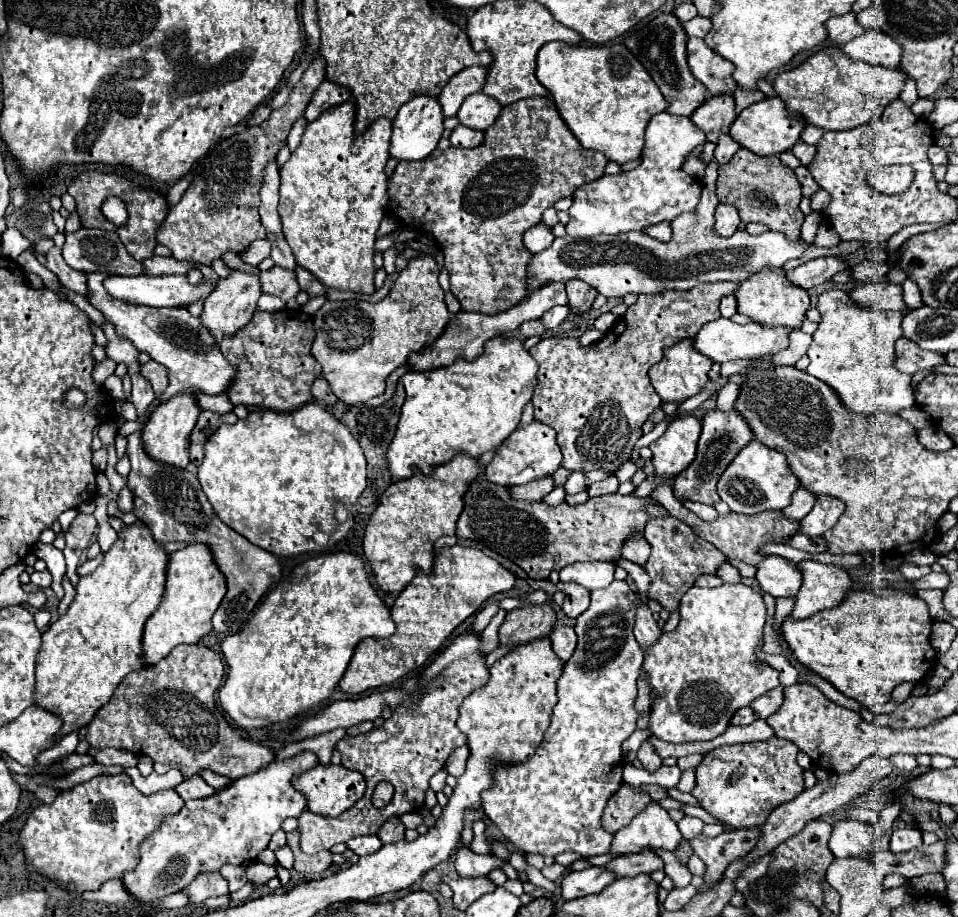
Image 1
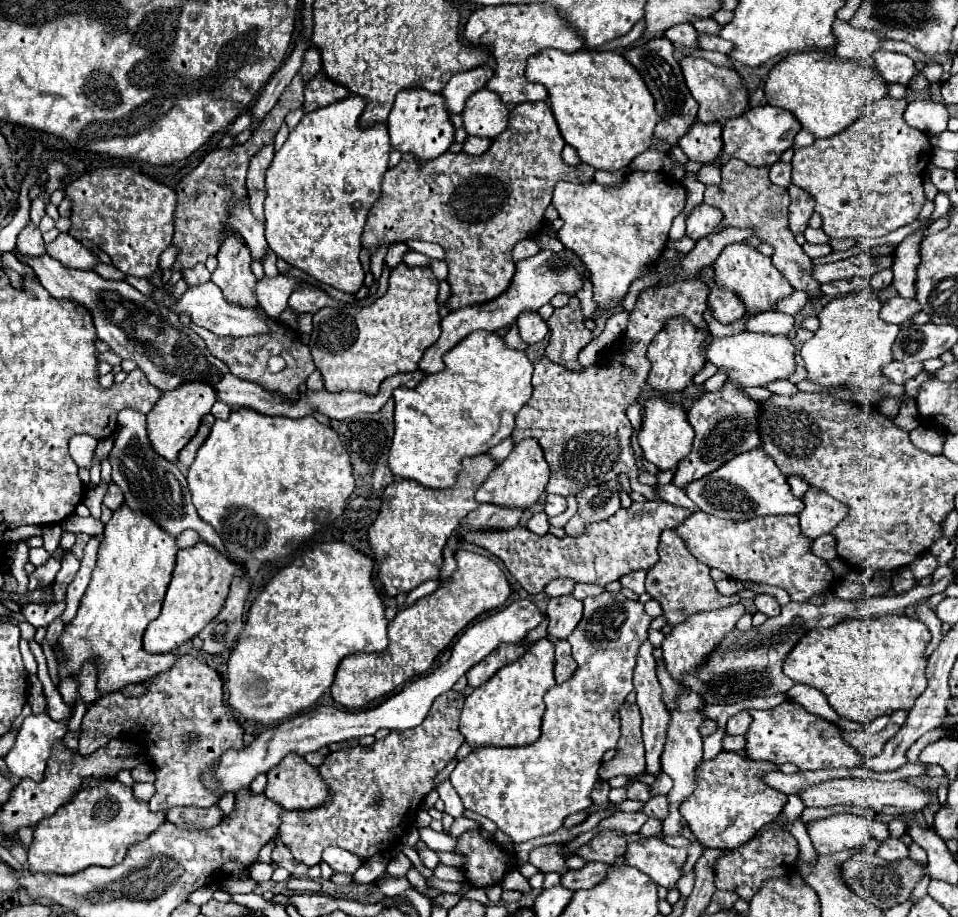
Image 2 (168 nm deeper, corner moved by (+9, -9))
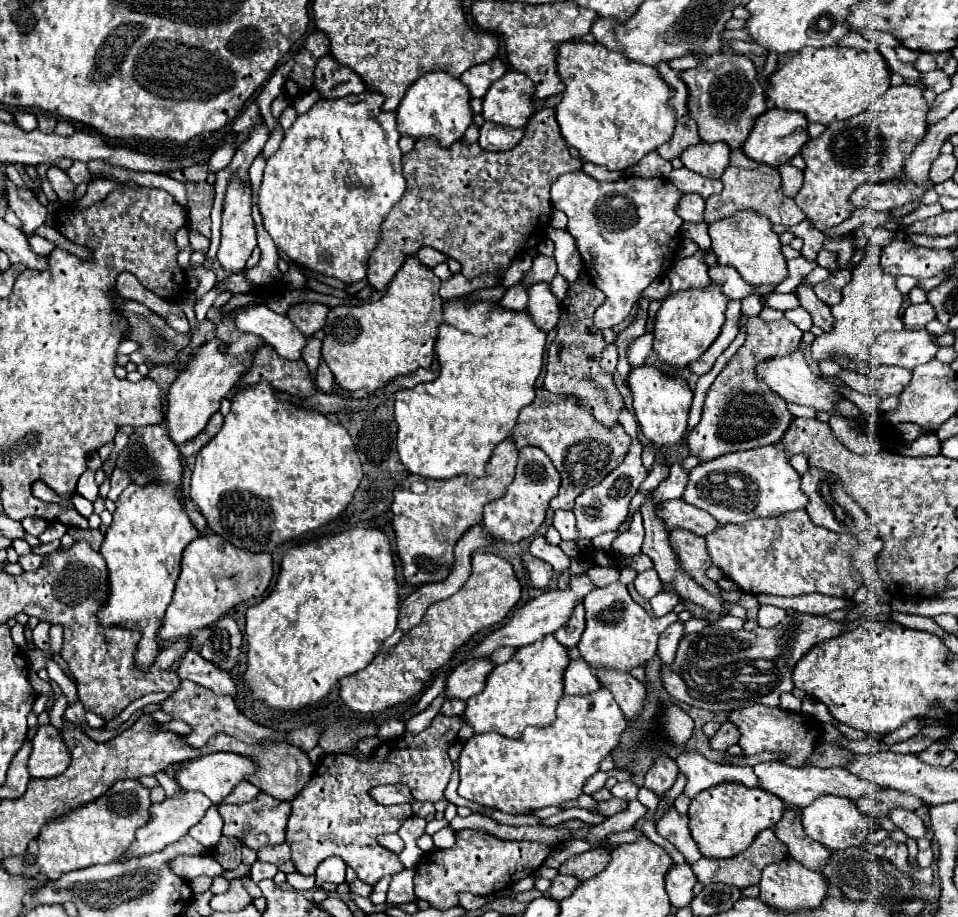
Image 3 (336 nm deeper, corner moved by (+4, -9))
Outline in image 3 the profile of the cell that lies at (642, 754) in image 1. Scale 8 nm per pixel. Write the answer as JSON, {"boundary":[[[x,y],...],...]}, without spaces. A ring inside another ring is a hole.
{"boundary":[[[602,673],[600,681],[606,681],[606,685],[610,685],[610,691],[614,693],[614,699],[620,705],[626,721],[636,721],[644,709],[644,685],[628,673]]]}

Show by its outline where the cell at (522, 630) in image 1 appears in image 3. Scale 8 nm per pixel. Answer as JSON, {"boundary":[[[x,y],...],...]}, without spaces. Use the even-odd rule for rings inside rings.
{"boundary":[[[474,659],[474,661],[466,661],[466,663],[458,665],[448,675],[448,681],[446,681],[448,699],[458,697],[458,699],[466,701],[468,697],[482,693],[484,685],[486,685],[486,677],[492,669],[494,669],[492,659]]]}

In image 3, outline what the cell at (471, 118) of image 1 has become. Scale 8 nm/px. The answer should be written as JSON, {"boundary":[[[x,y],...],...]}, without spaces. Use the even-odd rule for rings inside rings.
{"boundary":[[[508,71],[502,79],[494,81],[494,85],[490,85],[488,93],[484,95],[482,117],[486,121],[492,121],[492,123],[504,125],[504,127],[524,127],[536,109],[536,101],[532,99],[532,93],[534,93],[532,89],[534,89],[534,83],[526,75],[520,75],[516,71]]]}

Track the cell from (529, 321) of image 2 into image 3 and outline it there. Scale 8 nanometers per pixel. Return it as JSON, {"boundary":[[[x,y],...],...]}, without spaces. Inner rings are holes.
{"boundary":[[[532,285],[528,289],[528,307],[526,307],[528,315],[532,317],[534,325],[544,331],[550,333],[556,323],[558,323],[558,315],[560,315],[560,307],[550,291],[550,285]]]}

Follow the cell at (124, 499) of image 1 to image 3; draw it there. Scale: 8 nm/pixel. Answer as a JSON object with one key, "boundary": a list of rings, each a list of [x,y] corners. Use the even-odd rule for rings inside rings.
{"boundary":[[[114,469],[112,477],[110,477],[110,493],[108,493],[108,499],[112,501],[118,501],[120,493],[130,485],[130,479],[126,477],[126,473],[122,473],[120,469]]]}

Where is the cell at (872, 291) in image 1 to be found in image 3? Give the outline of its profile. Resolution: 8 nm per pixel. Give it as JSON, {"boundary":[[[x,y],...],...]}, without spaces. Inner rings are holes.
{"boundary":[[[920,303],[920,305],[908,305],[904,315],[902,315],[902,321],[904,321],[904,327],[906,329],[924,329],[924,325],[928,321],[932,321],[936,317],[934,313],[934,307],[930,307],[928,303]]]}

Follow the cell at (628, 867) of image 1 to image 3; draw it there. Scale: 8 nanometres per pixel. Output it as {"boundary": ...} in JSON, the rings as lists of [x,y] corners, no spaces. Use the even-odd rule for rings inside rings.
{"boundary":[[[558,875],[558,877],[552,881],[552,887],[550,887],[548,895],[560,901],[560,899],[570,897],[570,895],[576,891],[578,885],[582,885],[582,881],[580,881],[578,877],[574,877],[574,875]]]}

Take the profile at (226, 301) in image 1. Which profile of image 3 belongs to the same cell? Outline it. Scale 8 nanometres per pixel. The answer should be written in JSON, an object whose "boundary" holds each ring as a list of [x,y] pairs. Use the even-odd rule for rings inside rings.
{"boundary":[[[232,179],[226,191],[224,199],[224,211],[222,211],[222,243],[218,249],[218,261],[226,273],[240,273],[246,267],[246,261],[250,259],[252,251],[256,249],[256,229],[252,219],[252,193],[250,187],[244,187],[240,179]]]}

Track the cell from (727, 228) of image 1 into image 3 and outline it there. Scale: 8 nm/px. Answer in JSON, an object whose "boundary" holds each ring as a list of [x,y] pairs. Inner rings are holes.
{"boundary":[[[686,193],[686,195],[682,195],[682,201],[678,203],[678,215],[688,223],[702,223],[704,205],[706,205],[706,201],[702,197],[698,197],[696,193]]]}

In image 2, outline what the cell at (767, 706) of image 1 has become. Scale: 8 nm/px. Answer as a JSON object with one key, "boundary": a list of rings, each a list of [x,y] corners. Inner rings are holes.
{"boundary":[[[741,711],[727,721],[727,735],[743,735],[751,725],[751,715]]]}

